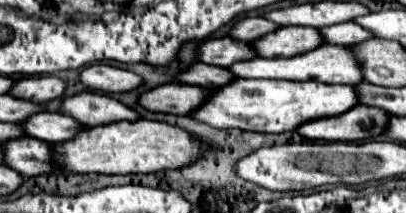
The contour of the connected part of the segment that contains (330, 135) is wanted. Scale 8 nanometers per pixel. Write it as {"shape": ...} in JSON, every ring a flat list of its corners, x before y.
{"shape":[[355,105,353,109,335,115,301,123,295,131,305,139,315,141,359,141,381,135,387,123,387,113,377,107]]}

